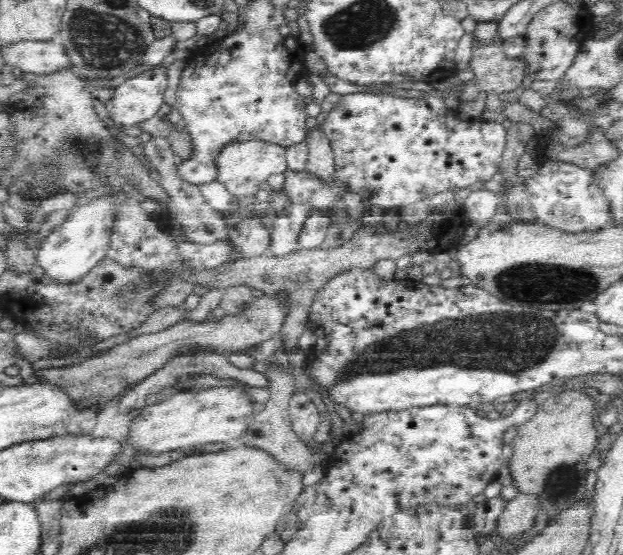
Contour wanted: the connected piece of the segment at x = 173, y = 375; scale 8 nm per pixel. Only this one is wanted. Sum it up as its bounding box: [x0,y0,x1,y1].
[118,344,268,414]

